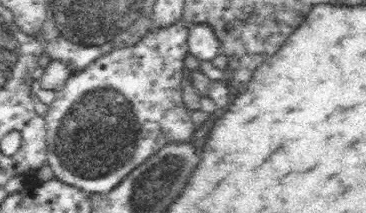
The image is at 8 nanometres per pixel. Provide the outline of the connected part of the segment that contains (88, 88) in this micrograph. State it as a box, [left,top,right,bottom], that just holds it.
[44,19,194,195]

